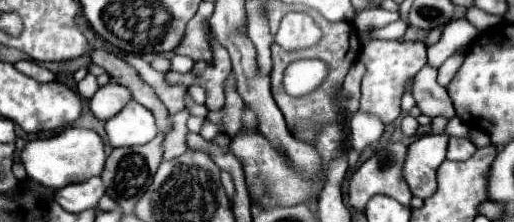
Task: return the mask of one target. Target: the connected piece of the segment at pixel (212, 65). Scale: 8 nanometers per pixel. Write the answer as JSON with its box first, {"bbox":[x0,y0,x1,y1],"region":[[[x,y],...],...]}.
{"bbox":[167,32,231,110],"region":[[[209,32],[209,46],[213,52],[211,60],[197,60],[191,72],[187,72],[187,74],[169,72],[167,78],[171,84],[203,86],[207,92],[207,102],[205,102],[207,108],[219,110],[219,100],[223,102],[223,98],[225,98],[225,80],[231,74],[231,62],[227,58],[227,50],[223,50],[221,42],[217,42],[217,38],[213,38],[211,32]]]}

